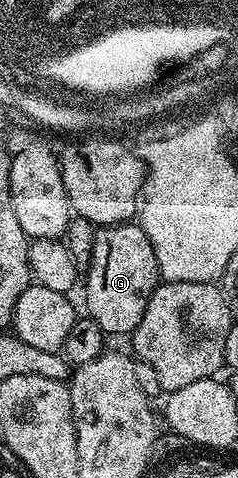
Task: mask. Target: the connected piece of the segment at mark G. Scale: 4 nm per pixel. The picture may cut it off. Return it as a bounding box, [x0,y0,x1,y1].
[84,222,159,336]

